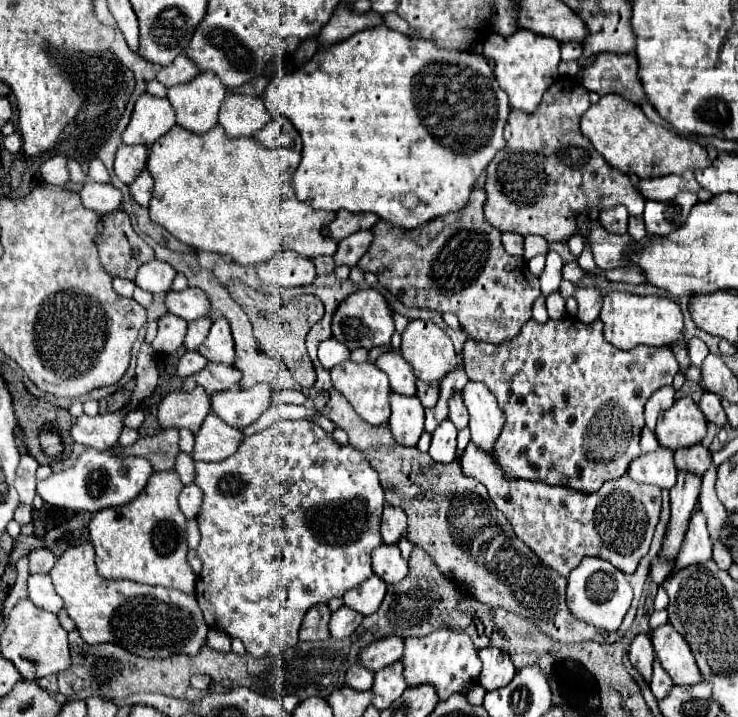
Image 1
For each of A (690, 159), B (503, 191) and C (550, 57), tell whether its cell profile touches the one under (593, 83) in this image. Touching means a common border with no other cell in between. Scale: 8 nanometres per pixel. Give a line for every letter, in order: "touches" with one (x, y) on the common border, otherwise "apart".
A: touches (622, 96)
B: touches (584, 85)
C: apart

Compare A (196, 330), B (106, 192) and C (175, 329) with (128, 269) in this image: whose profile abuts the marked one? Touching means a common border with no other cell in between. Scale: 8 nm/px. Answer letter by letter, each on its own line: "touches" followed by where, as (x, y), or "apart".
A: apart
B: touches (110, 211)
C: apart

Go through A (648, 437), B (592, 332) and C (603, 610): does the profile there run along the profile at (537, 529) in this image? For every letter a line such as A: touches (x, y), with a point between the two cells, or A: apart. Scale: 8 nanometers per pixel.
A: apart
B: touches (549, 482)
C: touches (602, 560)

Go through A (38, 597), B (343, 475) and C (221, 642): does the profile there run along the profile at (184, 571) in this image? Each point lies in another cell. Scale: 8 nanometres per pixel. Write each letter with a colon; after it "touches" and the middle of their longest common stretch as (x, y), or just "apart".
A: apart
B: touches (195, 584)
C: apart

